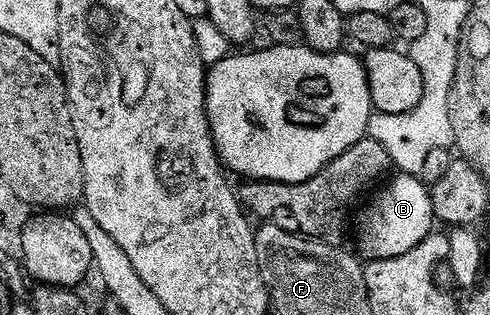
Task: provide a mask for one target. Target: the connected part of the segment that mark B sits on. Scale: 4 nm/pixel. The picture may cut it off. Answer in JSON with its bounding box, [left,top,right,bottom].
[356,173,435,261]

